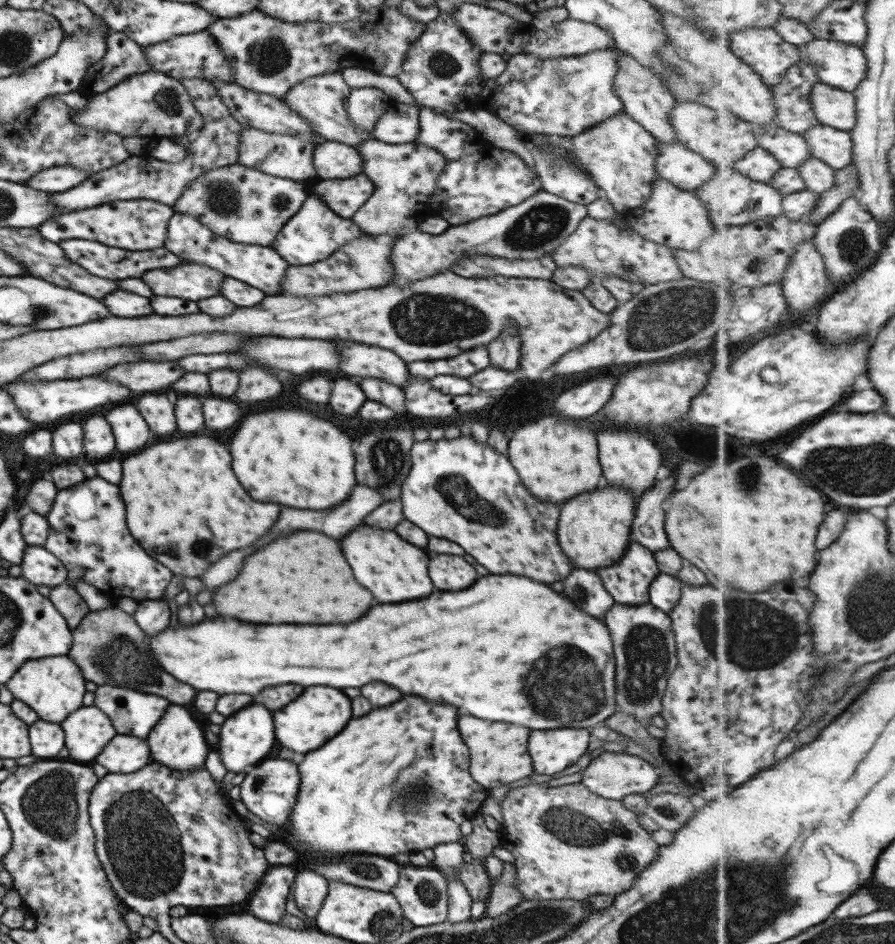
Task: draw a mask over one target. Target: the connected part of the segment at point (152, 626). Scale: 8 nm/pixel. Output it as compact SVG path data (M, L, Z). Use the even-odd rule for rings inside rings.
M158 599L138 601L132 614L135 624L149 636L161 632L169 622L169 610L165 604Z

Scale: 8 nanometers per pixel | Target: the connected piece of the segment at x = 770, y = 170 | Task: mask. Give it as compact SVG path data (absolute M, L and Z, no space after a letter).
M759 146L749 151L733 167L741 174L752 178L752 180L767 184L770 184L779 170L783 170L782 164L775 156Z

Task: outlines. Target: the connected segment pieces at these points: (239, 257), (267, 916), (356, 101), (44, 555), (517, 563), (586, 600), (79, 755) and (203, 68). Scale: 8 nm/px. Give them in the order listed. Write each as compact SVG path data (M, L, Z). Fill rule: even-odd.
M174 212L168 220L167 240L165 240L165 248L173 254L177 254L181 260L185 262L195 262L195 264L203 264L209 268L215 268L219 272L223 272L229 278L237 278L249 286L259 288L265 294L277 294L279 290L279 282L283 278L283 272L287 268L287 264L279 258L278 254L273 252L271 246L262 247L253 244L237 244L229 242L227 238L222 238L218 234L209 232L207 228L203 228L199 221L191 216L183 216L180 212Z
M269 865L258 886L247 899L247 912L265 922L278 923L285 913L285 900L294 881L296 868Z
M361 87L349 89L344 109L352 125L359 130L371 132L375 121L394 101L380 89Z
M28 545L19 565L20 576L35 586L54 587L66 582L63 563L42 546Z
M459 435L451 440L413 441L410 448L410 465L407 476L402 480L399 498L402 514L419 526L425 534L451 540L459 544L477 564L485 566L491 574L515 574L527 576L537 582L563 580L571 566L555 540L553 516L557 524L557 506L533 498L519 482L513 465L504 454L476 442L471 435ZM509 510L541 510L541 538L551 538L541 550L533 552L523 546L515 534L509 534Z
M583 568L573 570L563 580L561 594L565 594L571 602L577 602L581 610L585 610L589 616L595 616L595 618L601 618L603 612L609 610L609 606L613 604L611 596L603 590L599 576Z
M83 706L69 714L61 724L65 732L65 748L73 760L93 760L103 746L115 736L107 716L95 706Z
M195 32L173 36L169 40L141 47L146 61L153 71L165 73L178 81L182 78L201 78L211 80L213 78L223 82L234 83L230 62L227 62L220 53L218 46L208 32Z

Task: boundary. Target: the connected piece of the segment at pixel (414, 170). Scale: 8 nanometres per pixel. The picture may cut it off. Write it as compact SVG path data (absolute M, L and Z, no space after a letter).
M365 139L363 142L356 144L355 149L360 154L362 160L362 174L373 184L374 189L370 198L350 218L362 233L365 234L367 232L369 235L377 235L400 234L404 230L407 230L407 232L415 231L422 220L433 216L440 216L429 200L431 200L432 192L435 189L437 177L439 177L441 169L443 169L447 162L442 154L424 144L417 144L416 142L392 145L377 139Z

